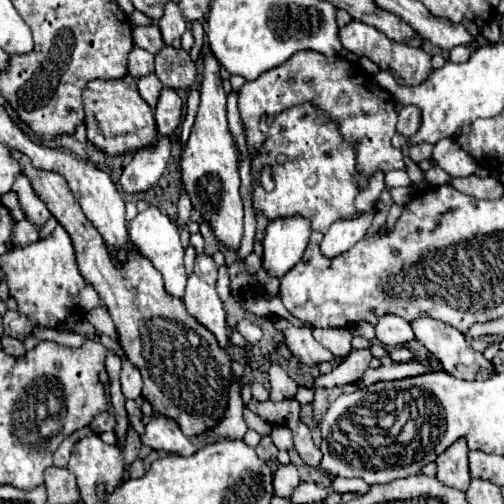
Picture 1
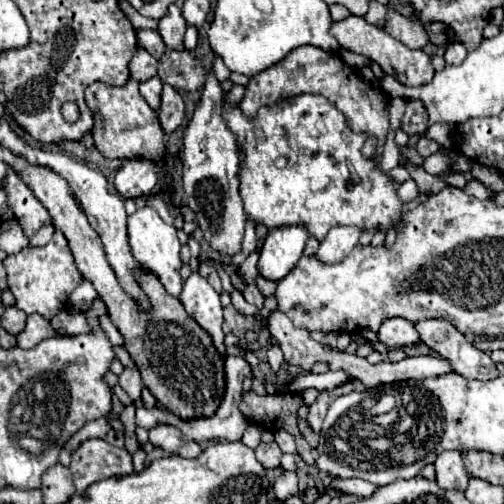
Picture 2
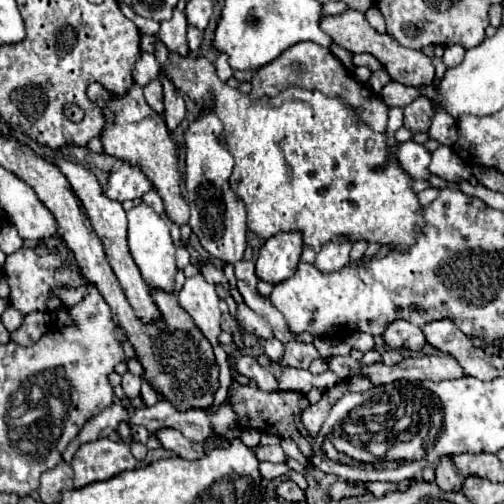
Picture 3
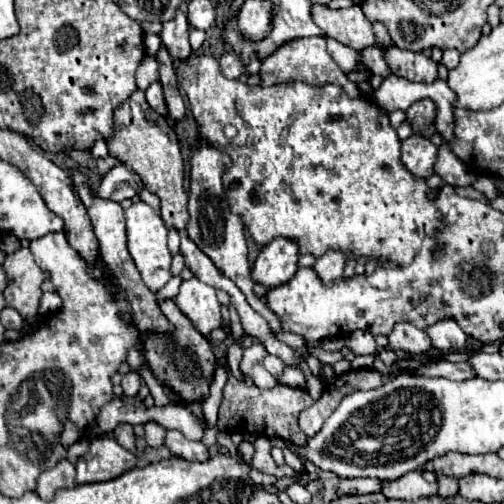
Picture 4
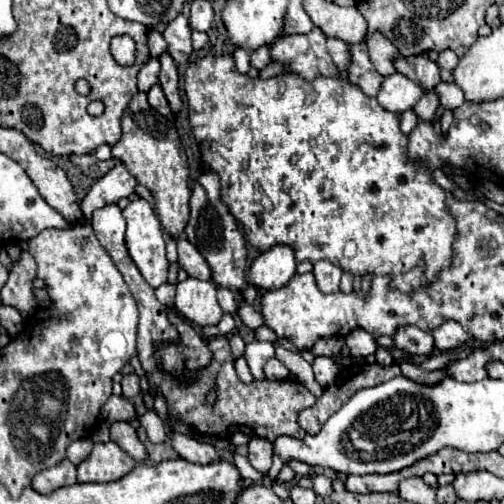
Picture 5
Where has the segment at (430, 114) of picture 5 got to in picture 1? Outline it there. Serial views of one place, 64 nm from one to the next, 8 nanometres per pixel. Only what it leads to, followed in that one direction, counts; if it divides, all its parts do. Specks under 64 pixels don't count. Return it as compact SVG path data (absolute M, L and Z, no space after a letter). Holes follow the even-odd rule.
M404 106L402 112L398 114L398 124L396 124L396 132L404 134L404 136L414 136L420 128L420 110L416 106Z

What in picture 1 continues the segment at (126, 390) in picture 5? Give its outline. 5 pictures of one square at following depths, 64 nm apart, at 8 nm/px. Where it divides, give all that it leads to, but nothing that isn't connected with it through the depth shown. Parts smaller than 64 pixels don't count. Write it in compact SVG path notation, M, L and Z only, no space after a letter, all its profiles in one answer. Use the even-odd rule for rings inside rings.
M124 360L122 362L122 372L120 372L120 384L122 384L122 394L126 398L132 398L132 400L138 400L142 396L142 378L140 378L140 372L138 368Z

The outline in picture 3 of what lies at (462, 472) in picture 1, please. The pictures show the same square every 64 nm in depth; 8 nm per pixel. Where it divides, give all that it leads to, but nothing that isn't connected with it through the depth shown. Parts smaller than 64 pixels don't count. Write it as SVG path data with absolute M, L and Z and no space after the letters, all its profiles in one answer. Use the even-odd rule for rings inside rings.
M450 456L440 458L440 462L436 464L436 484L438 484L438 488L446 490L446 492L458 492L462 488L462 480L464 478L456 472Z

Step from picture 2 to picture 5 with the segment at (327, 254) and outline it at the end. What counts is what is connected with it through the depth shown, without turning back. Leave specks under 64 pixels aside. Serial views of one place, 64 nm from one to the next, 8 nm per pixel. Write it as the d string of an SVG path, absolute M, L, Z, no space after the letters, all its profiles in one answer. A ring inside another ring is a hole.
M318 260L314 264L312 270L314 278L316 278L316 286L320 288L320 292L328 294L328 292L338 292L340 286L340 278L342 278L342 270L338 266L334 266L328 260Z

